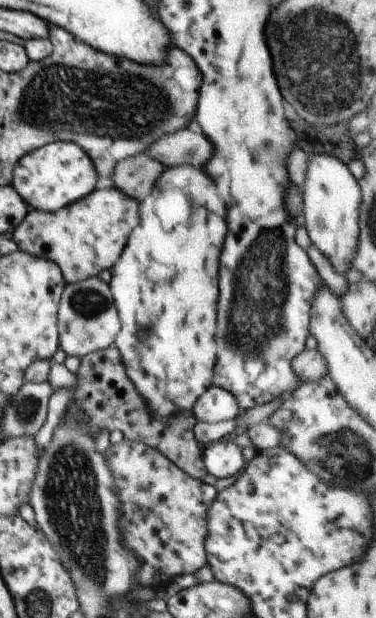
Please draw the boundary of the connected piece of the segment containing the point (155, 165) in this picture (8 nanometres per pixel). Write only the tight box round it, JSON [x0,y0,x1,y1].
[111,153,164,201]

